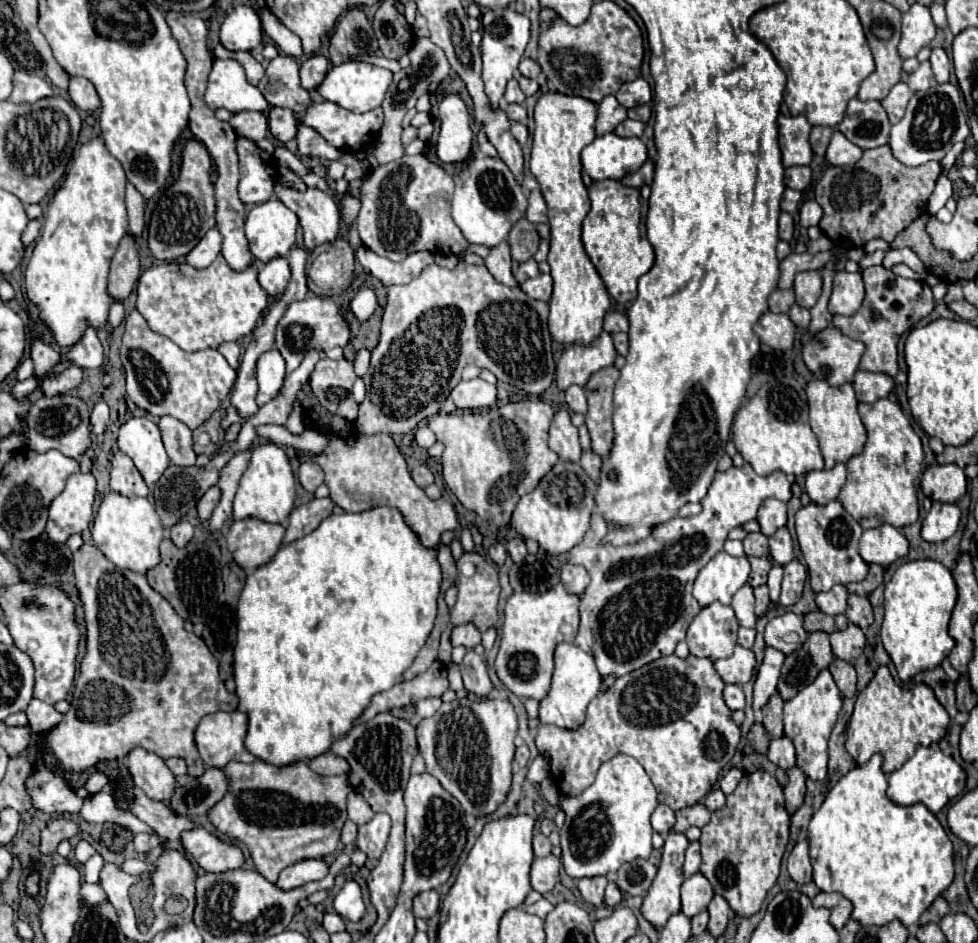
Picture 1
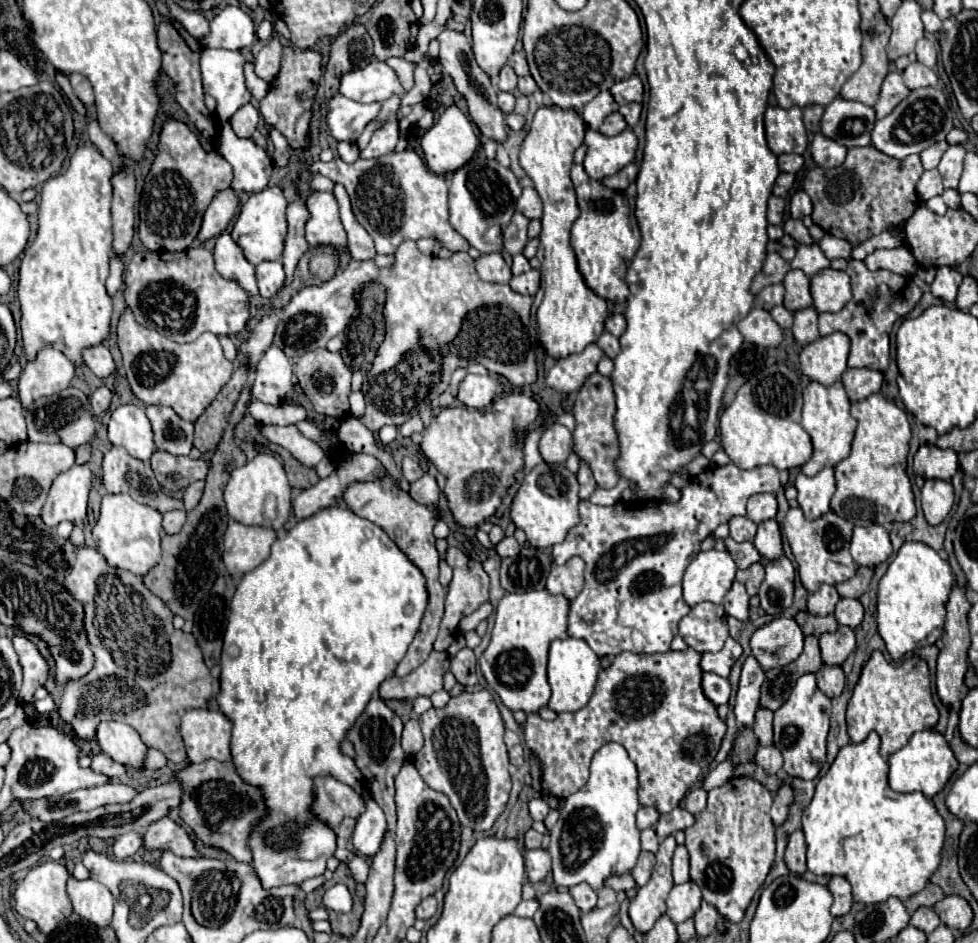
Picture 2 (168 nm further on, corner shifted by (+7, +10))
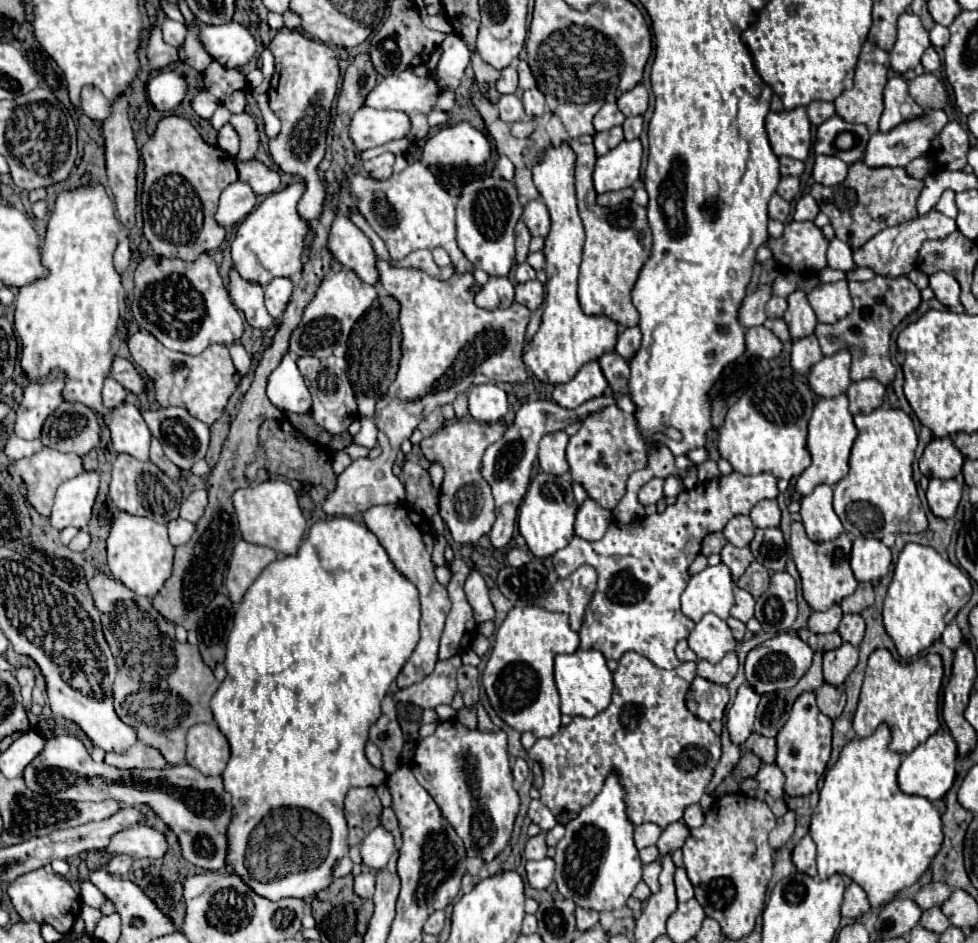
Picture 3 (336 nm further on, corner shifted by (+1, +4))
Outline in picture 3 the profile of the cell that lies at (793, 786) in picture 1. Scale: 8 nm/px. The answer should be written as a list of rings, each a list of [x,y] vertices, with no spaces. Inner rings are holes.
[[[787,810],[785,816],[777,818],[777,826],[775,826],[775,828],[771,830],[771,834],[769,834],[771,846],[773,846],[775,850],[779,850],[779,848],[791,838],[793,830],[795,830],[795,812],[793,812],[793,810]]]

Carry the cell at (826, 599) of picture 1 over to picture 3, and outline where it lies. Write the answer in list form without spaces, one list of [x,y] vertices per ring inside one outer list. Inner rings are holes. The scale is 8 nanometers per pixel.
[[[839,604],[831,606],[825,612],[815,612],[813,610],[811,616],[809,616],[809,630],[817,632],[817,634],[833,632],[833,630],[837,630],[837,626],[841,622],[841,616],[843,616],[843,612],[841,612],[841,606]]]

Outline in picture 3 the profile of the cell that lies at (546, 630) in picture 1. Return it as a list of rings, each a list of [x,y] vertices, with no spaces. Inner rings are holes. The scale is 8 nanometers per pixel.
[[[541,606],[511,608],[497,630],[483,672],[485,692],[501,720],[519,732],[533,732],[537,738],[557,734],[561,726],[561,710],[559,692],[553,680],[553,660],[557,654],[573,654],[577,648],[579,634],[571,630],[567,614],[549,612]]]

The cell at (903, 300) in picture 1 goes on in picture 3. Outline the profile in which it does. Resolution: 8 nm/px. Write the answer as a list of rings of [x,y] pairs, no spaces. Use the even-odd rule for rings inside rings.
[[[875,276],[869,282],[851,280],[849,292],[853,298],[853,312],[835,324],[819,324],[815,328],[821,350],[825,356],[831,356],[841,348],[849,350],[853,356],[853,366],[851,366],[853,382],[863,380],[863,378],[875,378],[887,386],[895,378],[895,366],[889,356],[891,332],[909,314],[917,310],[917,306],[921,304],[921,292],[907,276],[897,276],[897,278]]]

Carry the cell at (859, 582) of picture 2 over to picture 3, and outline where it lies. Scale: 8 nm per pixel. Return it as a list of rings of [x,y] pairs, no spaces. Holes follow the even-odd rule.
[[[859,582],[857,590],[855,590],[851,596],[843,598],[841,608],[843,608],[845,614],[847,614],[847,612],[855,612],[855,614],[859,614],[859,612],[865,610],[867,606],[871,606],[873,600],[875,600],[873,584],[871,584],[871,582]]]

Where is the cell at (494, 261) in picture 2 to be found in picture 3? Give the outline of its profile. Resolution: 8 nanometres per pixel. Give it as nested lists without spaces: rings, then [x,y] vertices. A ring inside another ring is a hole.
[[[489,278],[489,282],[483,286],[483,290],[475,296],[475,304],[487,310],[505,308],[513,302],[513,288],[515,284],[505,278]]]

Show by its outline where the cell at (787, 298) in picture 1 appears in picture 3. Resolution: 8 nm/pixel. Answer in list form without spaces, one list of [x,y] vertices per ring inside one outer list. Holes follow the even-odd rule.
[[[771,296],[767,302],[767,318],[781,318],[787,310],[787,298],[783,296]]]

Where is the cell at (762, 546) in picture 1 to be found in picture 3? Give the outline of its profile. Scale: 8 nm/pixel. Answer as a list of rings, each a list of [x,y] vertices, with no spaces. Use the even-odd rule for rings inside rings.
[[[735,516],[723,528],[723,534],[733,546],[739,546],[739,548],[749,546],[749,542],[753,540],[753,534],[755,534],[755,526],[749,516]]]

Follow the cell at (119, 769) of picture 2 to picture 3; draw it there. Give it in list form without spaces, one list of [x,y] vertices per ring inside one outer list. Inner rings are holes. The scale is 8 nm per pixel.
[[[137,742],[135,746],[131,746],[123,756],[117,754],[105,754],[105,762],[109,766],[117,766],[123,770],[131,770],[131,768],[165,768],[167,762],[163,762],[163,756],[159,754],[159,750],[145,746],[141,742]]]

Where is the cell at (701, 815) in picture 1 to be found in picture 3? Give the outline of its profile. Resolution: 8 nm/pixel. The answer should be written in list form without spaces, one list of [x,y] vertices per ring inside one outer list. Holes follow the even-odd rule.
[[[673,822],[673,824],[669,824],[669,826],[663,830],[661,838],[657,840],[657,848],[659,848],[661,858],[663,858],[665,854],[671,854],[671,852],[675,852],[677,848],[681,848],[681,846],[685,844],[687,836],[689,836],[689,828],[685,826],[685,822]]]

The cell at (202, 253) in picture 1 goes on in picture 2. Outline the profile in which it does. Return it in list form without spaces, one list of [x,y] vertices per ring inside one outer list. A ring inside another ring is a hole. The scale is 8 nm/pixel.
[[[233,188],[217,192],[203,216],[203,226],[201,226],[201,232],[197,238],[201,242],[205,242],[209,238],[219,236],[229,226],[237,206],[239,206],[239,196]]]

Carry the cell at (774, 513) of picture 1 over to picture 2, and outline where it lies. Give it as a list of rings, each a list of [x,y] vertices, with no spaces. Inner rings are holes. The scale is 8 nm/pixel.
[[[755,494],[747,504],[747,518],[755,524],[775,518],[777,514],[777,500],[773,494]]]

